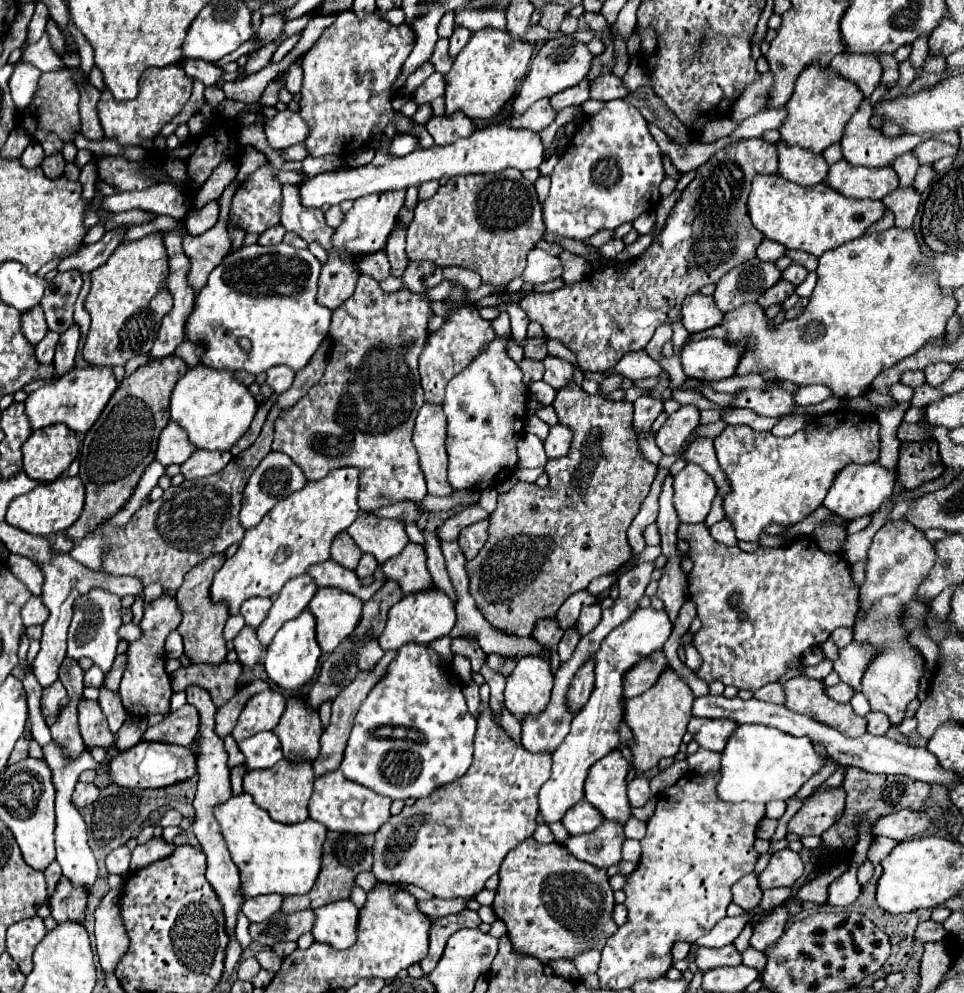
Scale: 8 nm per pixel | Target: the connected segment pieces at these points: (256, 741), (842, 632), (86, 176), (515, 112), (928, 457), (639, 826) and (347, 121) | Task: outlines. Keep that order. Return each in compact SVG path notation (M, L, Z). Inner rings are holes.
M258 732L256 736L238 742L242 754L246 756L246 768L272 768L282 760L280 740L274 732Z
M840 627L837 628L831 636L833 642L839 647L843 648L847 646L853 639L853 627L846 628Z
M89 162L81 168L79 181L83 186L83 198L86 202L90 202L95 194L95 184L97 180L97 168L95 162Z
M562 36L562 38L556 38L556 40L548 40L540 48L540 52L534 56L534 60L530 64L530 70L528 70L524 82L522 82L522 88L516 94L516 98L512 100L512 106L508 110L508 116L510 118L522 116L532 102L536 102L536 100L540 100L544 96L554 96L554 92L566 90L570 86L576 86L588 74L590 60L592 60L592 54L586 48L586 44L576 42L570 36Z
M936 440L902 442L896 464L898 484L904 490L914 490L928 480L938 478L944 472L944 464L938 454Z
M631 816L623 827L626 838L640 840L646 834L646 823Z
M344 10L334 16L334 24L328 26L316 44L300 58L304 82L298 114L310 128L310 134L304 140L310 156L346 158L348 154L362 150L370 138L384 132L390 122L396 126L396 132L418 136L422 148L435 145L424 124L416 124L392 108L392 88L414 44L416 34L410 26L392 26L378 14L360 20L354 12Z

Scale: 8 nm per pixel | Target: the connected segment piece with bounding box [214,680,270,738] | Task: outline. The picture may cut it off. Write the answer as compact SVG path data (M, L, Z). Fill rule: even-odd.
M254 680L254 682L250 682L248 686L244 686L240 692L236 692L222 708L218 708L218 712L216 712L216 734L220 736L220 738L226 738L232 730L234 730L234 726L236 726L236 720L238 720L238 716L240 716L240 712L242 712L242 708L244 708L244 704L248 702L248 698L250 696L254 696L254 694L258 694L258 692L264 692L264 690L268 690L270 688L270 684L266 682L266 680Z

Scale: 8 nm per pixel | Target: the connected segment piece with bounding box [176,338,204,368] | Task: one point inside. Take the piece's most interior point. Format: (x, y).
(190, 353)

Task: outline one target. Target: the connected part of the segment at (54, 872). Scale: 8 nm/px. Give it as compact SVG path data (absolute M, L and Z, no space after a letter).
M52 862L52 864L44 870L44 876L46 876L48 890L50 890L50 894L52 894L52 892L54 892L56 882L58 882L58 880L60 880L60 876L62 876L62 872L60 872L60 864L58 864L58 862Z

